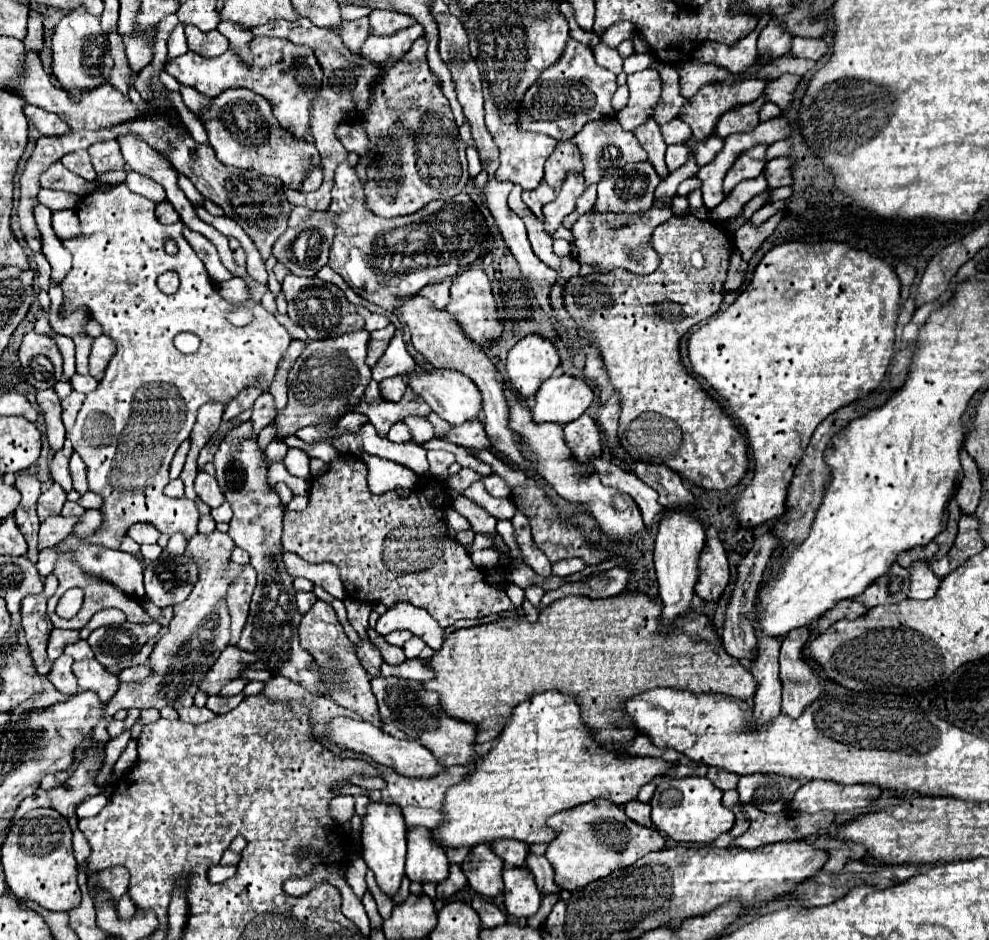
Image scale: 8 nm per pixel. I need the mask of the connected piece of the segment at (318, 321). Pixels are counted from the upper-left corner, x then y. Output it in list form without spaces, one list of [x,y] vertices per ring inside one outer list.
[[[288,274],[282,282],[282,292],[288,302],[288,316],[306,330],[308,340],[326,340],[364,328],[364,318],[358,316],[356,306],[350,304],[334,284],[326,284],[318,278],[300,278]]]

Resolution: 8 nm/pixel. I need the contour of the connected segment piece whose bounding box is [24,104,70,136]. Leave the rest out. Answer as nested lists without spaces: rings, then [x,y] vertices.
[[[26,104],[26,106],[24,106],[24,114],[26,114],[26,118],[38,128],[38,132],[40,132],[42,136],[60,136],[60,134],[66,134],[66,132],[70,130],[70,128],[66,126],[66,122],[60,120],[58,114],[50,114],[50,112],[46,112],[44,108]]]

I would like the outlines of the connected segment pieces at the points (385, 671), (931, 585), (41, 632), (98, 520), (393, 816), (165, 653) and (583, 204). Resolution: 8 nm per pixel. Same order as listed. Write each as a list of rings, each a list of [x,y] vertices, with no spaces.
[[[416,658],[416,660],[406,660],[398,666],[390,666],[390,664],[382,664],[380,668],[380,676],[388,678],[388,676],[396,676],[396,678],[406,678],[406,680],[430,680],[434,678],[434,672],[430,672],[430,668],[426,668],[424,658]]]
[[[928,560],[914,562],[910,566],[910,598],[926,600],[932,598],[940,588],[940,578],[932,572]]]
[[[50,576],[50,580],[46,578],[44,582],[46,582],[44,592],[34,594],[34,596],[26,596],[22,600],[22,610],[20,610],[26,642],[32,650],[34,664],[40,674],[48,674],[52,668],[52,662],[46,656],[46,644],[48,644],[50,632],[54,630],[54,626],[52,626],[52,620],[46,616],[46,602],[50,596],[54,596],[54,592],[58,588],[54,576]]]
[[[86,510],[86,514],[80,518],[78,526],[74,528],[74,534],[82,536],[82,538],[94,536],[102,524],[104,524],[104,518],[102,518],[100,510]]]
[[[386,802],[368,804],[366,818],[362,820],[362,848],[364,848],[362,858],[368,864],[368,868],[374,872],[380,890],[388,898],[394,898],[402,884],[404,860],[406,860],[406,832],[408,826],[396,804],[386,804]]]
[[[218,530],[216,540],[212,540],[206,534],[196,534],[188,546],[186,546],[186,556],[192,558],[194,564],[198,564],[200,574],[198,582],[194,584],[194,590],[190,596],[174,606],[174,618],[168,626],[168,634],[158,640],[154,652],[148,658],[148,664],[152,666],[152,676],[138,684],[120,684],[118,692],[114,698],[110,698],[106,706],[106,724],[100,724],[98,730],[92,732],[92,744],[98,748],[104,748],[110,740],[106,728],[112,716],[120,708],[186,708],[192,706],[192,700],[198,692],[198,680],[210,670],[210,664],[218,658],[222,648],[228,646],[230,640],[230,616],[228,608],[224,602],[226,596],[226,578],[222,576],[222,568],[226,568],[230,560],[230,552],[234,542],[230,540],[228,534],[222,534]]]
[[[592,184],[579,198],[577,198],[575,210],[572,214],[569,214],[564,218],[562,226],[564,226],[564,228],[572,228],[572,224],[574,224],[580,216],[584,215],[588,210],[591,210],[594,207],[596,199],[597,185]]]

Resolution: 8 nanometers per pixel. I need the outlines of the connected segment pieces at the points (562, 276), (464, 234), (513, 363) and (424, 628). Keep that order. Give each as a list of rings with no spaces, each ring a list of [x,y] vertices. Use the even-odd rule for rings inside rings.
[[[564,256],[562,262],[560,262],[560,272],[558,272],[556,282],[560,282],[560,286],[564,286],[566,278],[578,274],[578,270],[580,270],[580,262],[574,262],[570,256]]]
[[[342,162],[336,168],[330,210],[338,214],[338,232],[330,248],[330,268],[338,272],[362,298],[386,310],[396,310],[402,300],[416,296],[430,284],[456,278],[464,266],[480,262],[494,244],[494,234],[488,230],[486,218],[464,194],[450,200],[432,200],[414,214],[398,218],[376,216],[372,210],[368,210],[364,184],[348,162]],[[420,222],[432,222],[432,250],[392,252],[392,244],[384,246],[386,232]]]
[[[538,334],[518,340],[506,358],[506,372],[512,390],[520,398],[532,398],[558,364],[560,358],[550,340],[540,338]]]
[[[396,602],[386,608],[375,629],[383,636],[394,630],[410,630],[424,638],[432,650],[438,650],[444,642],[444,628],[440,628],[440,624],[426,610],[406,602]]]

